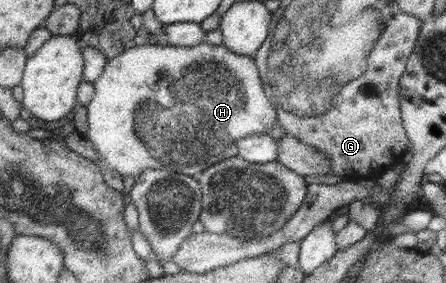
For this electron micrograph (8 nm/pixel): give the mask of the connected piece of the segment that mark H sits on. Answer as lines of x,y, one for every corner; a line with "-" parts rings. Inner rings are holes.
159,41
150,44
126,49
116,57
109,58
104,73
93,83
95,87
94,97
86,106
89,123
89,130
84,137
90,140
102,159
98,159
98,165
117,171
122,177
132,175
137,178
146,169
170,169
175,173
182,173
198,179
199,176
212,165
223,161
226,158
237,155
237,141
246,135
270,132
277,125
277,111
273,102
266,97
265,87
262,85
261,75
256,62
251,56
234,53
223,44
209,45
207,42
200,42
194,47
180,47
163,44

